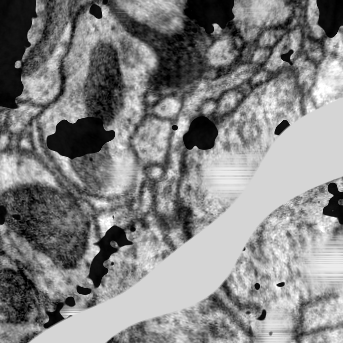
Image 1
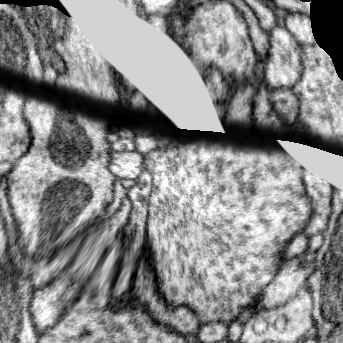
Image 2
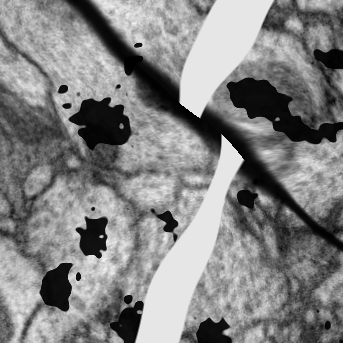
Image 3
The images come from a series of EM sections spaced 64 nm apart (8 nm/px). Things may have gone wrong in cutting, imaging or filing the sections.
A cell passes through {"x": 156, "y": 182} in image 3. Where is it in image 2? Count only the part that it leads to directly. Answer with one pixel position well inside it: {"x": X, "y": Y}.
{"x": 127, "y": 162}

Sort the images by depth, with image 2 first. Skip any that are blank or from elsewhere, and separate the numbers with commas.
2, 1, 3

